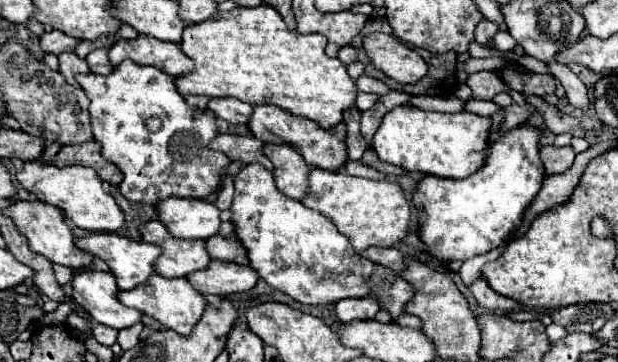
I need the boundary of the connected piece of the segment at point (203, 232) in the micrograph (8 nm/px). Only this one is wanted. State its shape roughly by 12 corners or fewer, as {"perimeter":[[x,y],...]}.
{"perimeter":[[167,198],[161,222],[177,238],[219,234],[221,210],[207,200]]}

